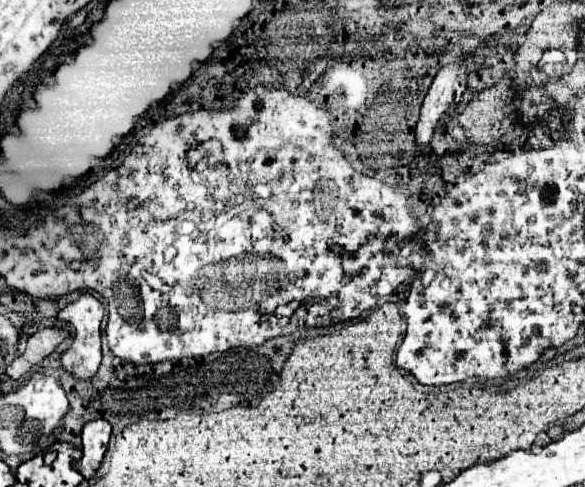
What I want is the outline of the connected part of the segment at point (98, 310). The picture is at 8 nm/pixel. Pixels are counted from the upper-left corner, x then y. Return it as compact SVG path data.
M85 293L77 301L67 305L63 311L59 311L59 319L67 321L75 331L71 347L61 355L63 369L69 371L73 377L87 381L97 373L97 369L101 365L101 333L99 333L99 325L101 325L101 319L103 319L103 305L93 295Z

